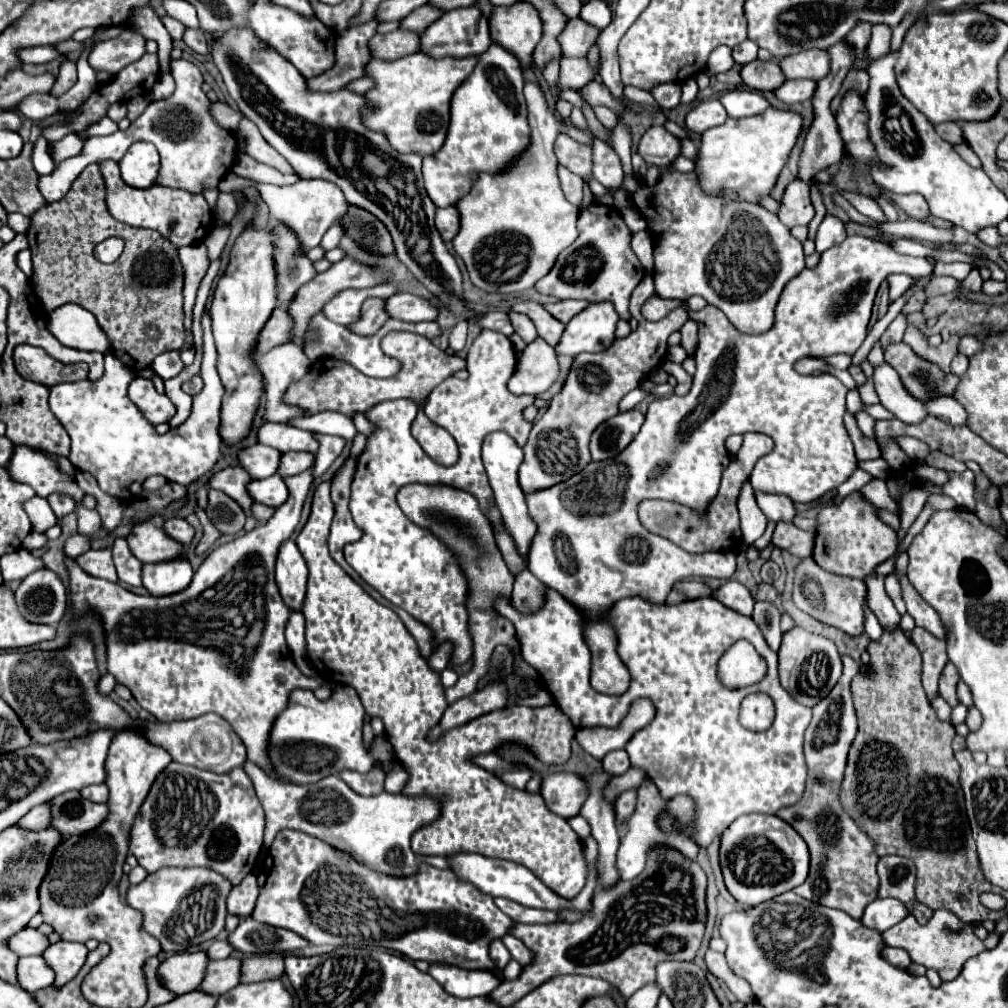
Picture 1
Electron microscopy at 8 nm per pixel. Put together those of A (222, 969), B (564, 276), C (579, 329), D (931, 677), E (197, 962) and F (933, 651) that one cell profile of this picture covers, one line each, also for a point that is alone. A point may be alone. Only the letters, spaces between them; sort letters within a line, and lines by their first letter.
A
B
C
D F
E

